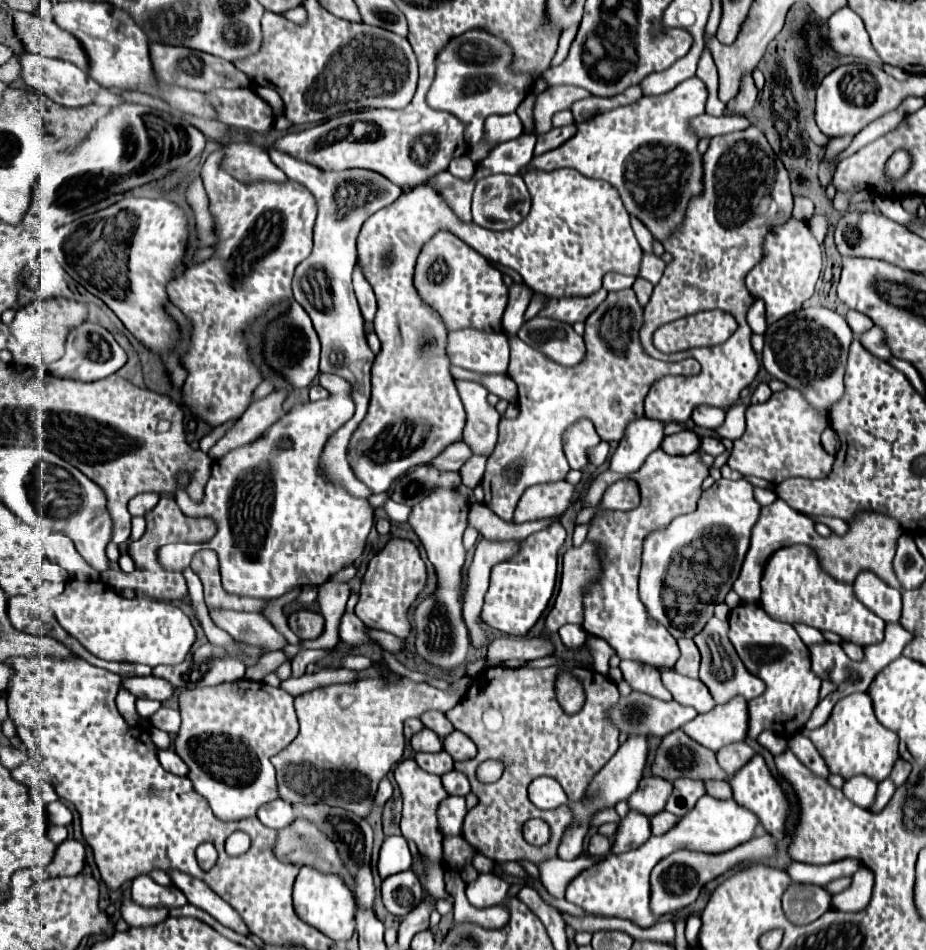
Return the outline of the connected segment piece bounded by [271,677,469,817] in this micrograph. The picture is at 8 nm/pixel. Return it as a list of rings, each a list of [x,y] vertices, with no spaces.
[[[365,677],[365,679],[357,679],[353,683],[343,683],[343,685],[333,683],[333,685],[319,687],[295,697],[295,711],[297,711],[301,731],[289,747],[285,747],[281,753],[271,757],[271,763],[277,771],[279,799],[289,801],[291,805],[321,801],[331,807],[353,811],[359,817],[369,815],[379,781],[391,771],[395,763],[401,761],[401,755],[405,749],[403,721],[407,717],[421,717],[421,713],[431,709],[447,713],[459,703],[463,695],[461,689],[467,689],[467,687],[469,687],[467,677],[453,681],[449,691],[435,689],[427,683],[413,683],[409,679],[401,679],[401,683],[397,685],[385,685],[385,681],[379,677]]]

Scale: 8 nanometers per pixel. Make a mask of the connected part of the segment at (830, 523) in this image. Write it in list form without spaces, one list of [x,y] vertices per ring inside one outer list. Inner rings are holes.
[[[809,515],[813,521],[819,521],[819,523],[825,523],[831,531],[835,531],[837,535],[845,535],[847,533],[847,523],[843,519],[837,519],[837,517],[815,517],[815,515]]]

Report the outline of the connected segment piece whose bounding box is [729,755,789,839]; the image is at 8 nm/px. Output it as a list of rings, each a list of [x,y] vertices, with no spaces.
[[[753,755],[749,759],[747,765],[743,765],[731,779],[729,779],[729,785],[731,785],[731,791],[733,791],[733,799],[753,811],[757,815],[757,819],[761,821],[761,825],[765,827],[765,831],[775,837],[775,839],[783,839],[785,835],[785,825],[787,825],[787,815],[789,815],[789,803],[787,803],[787,797],[785,793],[781,791],[779,783],[773,779],[773,775],[769,773],[765,761],[761,755]]]

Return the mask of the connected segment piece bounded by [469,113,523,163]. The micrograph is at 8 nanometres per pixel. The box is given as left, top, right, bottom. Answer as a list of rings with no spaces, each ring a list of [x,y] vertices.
[[[517,113],[491,115],[485,121],[485,137],[483,137],[483,141],[473,147],[473,153],[469,153],[469,157],[475,163],[481,163],[495,145],[517,139],[521,133],[523,133],[523,125],[521,125]]]

